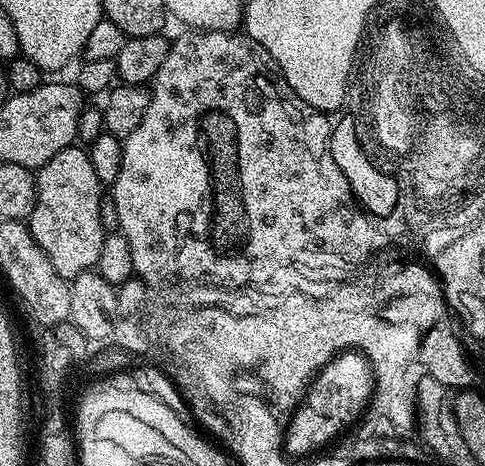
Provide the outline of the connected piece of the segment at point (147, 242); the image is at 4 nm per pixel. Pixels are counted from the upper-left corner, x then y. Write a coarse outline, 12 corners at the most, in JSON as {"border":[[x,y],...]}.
{"border":[[243,32],[172,38],[110,187],[135,277],[356,270],[327,116]]}

